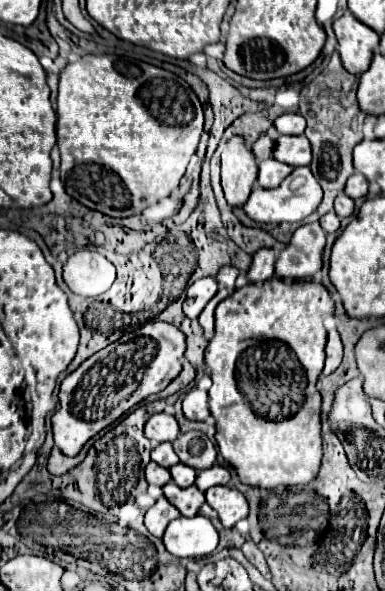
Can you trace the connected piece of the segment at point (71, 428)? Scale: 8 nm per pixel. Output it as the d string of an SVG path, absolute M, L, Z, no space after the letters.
M147 322L133 332L125 332L117 342L105 346L103 350L99 350L97 354L87 358L75 372L71 372L61 382L61 390L59 390L61 408L51 418L57 448L65 456L77 456L89 438L93 438L103 428L107 428L109 424L119 420L125 412L129 412L133 406L143 402L147 396L165 390L179 376L179 372L183 368L181 360L183 360L185 348L187 348L185 334L177 326L173 326L169 322Z

